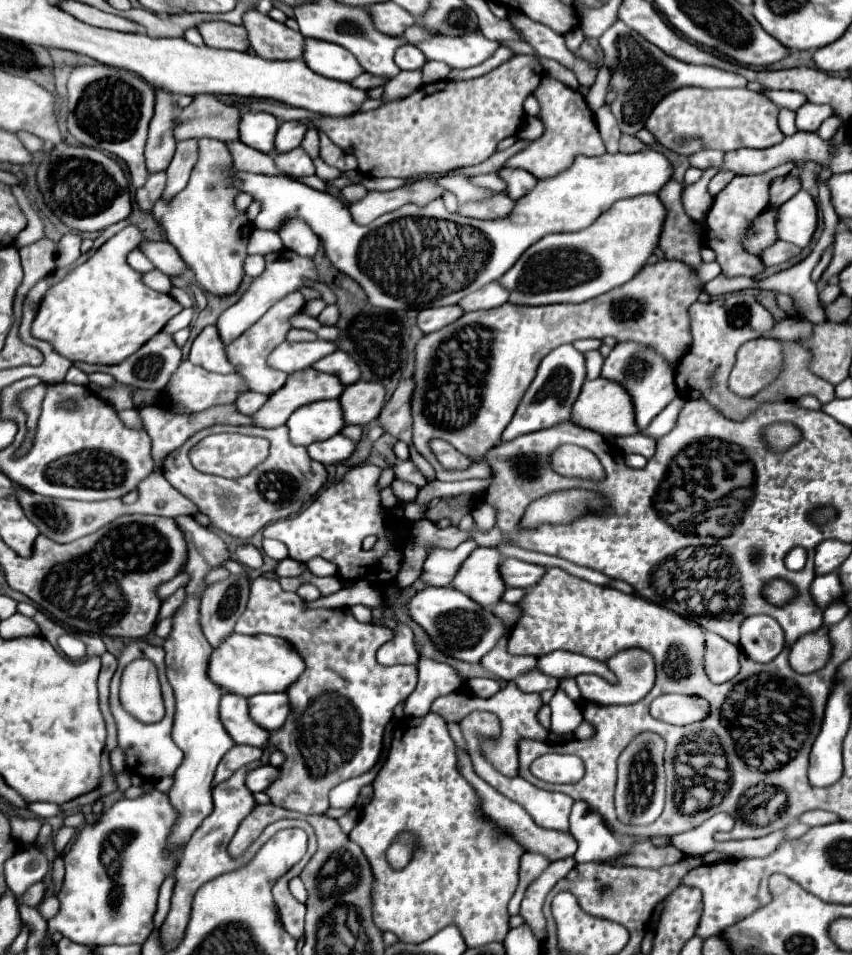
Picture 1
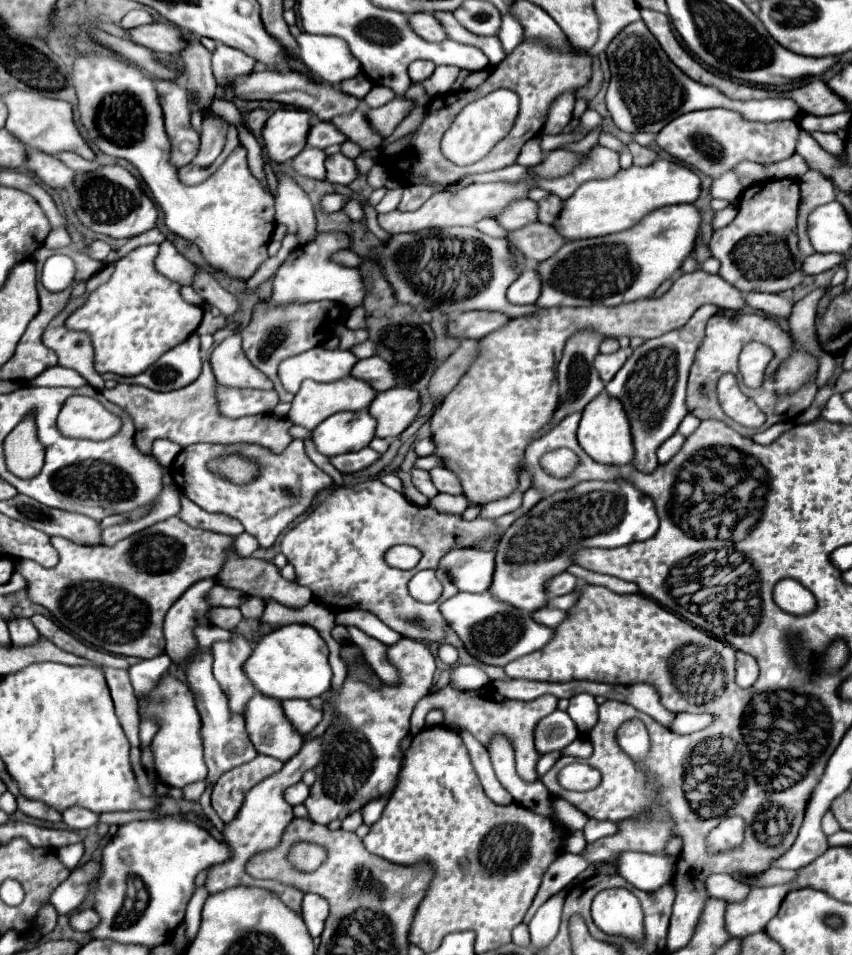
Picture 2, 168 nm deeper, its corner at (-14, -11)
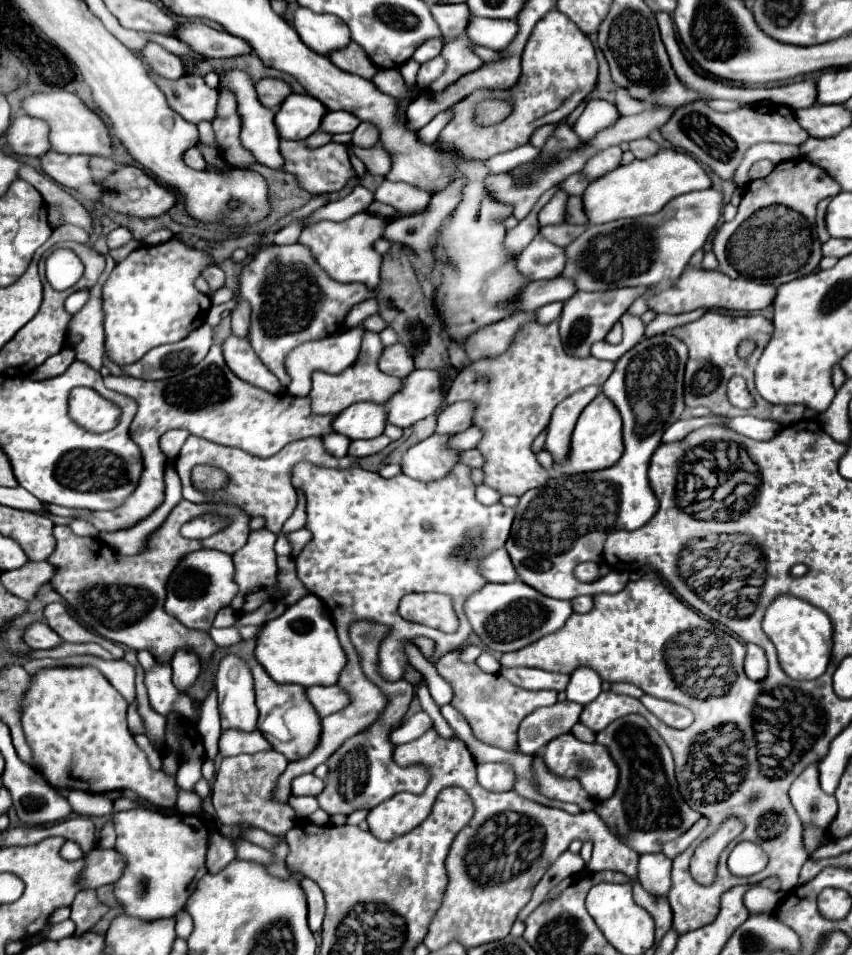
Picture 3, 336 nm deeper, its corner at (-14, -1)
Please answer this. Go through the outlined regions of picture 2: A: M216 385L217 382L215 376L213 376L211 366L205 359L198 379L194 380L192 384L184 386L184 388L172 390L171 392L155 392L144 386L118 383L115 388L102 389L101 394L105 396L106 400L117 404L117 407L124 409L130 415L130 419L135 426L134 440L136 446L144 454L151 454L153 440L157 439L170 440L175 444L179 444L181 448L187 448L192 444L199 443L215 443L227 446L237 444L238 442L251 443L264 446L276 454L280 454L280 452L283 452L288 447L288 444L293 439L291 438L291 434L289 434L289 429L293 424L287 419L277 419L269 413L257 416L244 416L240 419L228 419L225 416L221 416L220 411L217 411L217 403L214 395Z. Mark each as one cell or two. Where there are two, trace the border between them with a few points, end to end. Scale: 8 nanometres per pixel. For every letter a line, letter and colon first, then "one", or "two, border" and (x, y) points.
A: one

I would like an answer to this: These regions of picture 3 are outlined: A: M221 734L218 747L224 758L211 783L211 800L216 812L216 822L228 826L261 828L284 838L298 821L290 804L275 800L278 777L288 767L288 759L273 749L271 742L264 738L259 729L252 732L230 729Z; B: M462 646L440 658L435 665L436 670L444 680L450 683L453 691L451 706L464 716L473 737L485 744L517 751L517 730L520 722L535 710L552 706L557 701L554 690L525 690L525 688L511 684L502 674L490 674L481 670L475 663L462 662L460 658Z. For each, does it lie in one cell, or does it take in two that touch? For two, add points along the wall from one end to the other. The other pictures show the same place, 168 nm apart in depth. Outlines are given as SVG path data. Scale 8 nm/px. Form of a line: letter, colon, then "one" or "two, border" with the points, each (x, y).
A: two, border (273, 749), (253, 753), (237, 753), (224, 757)
B: one

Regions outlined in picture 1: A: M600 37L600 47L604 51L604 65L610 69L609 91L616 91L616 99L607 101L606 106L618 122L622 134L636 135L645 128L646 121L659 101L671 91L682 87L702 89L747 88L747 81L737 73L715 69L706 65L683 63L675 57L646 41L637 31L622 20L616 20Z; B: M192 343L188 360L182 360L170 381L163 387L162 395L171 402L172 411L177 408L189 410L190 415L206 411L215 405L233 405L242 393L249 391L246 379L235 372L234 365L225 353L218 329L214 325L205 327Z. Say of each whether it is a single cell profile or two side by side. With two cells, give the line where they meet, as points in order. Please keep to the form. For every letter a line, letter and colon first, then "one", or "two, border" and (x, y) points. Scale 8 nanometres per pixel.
A: one
B: two, border (188, 360), (212, 372), (234, 372)

